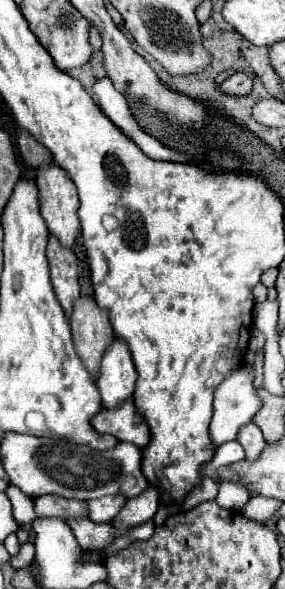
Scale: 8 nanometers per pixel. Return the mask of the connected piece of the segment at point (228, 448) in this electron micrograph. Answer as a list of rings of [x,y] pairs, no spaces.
[[[232,441],[232,443],[224,443],[218,451],[216,451],[216,457],[212,459],[210,463],[210,471],[206,471],[208,477],[214,479],[214,471],[224,467],[224,465],[232,465],[236,461],[242,461],[244,459],[244,449],[238,441]]]

